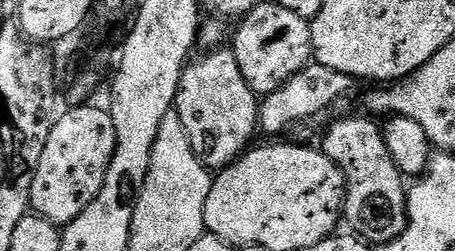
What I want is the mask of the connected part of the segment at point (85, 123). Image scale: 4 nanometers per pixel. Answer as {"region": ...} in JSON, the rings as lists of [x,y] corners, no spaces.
{"region":[[[71,106],[67,113],[60,115],[55,121],[53,130],[49,134],[49,142],[45,142],[45,150],[41,153],[41,162],[37,162],[37,174],[33,178],[31,187],[30,211],[34,215],[45,218],[49,222],[60,226],[66,226],[101,194],[101,186],[105,186],[105,174],[109,170],[109,164],[117,146],[117,130],[113,128],[113,118],[106,107],[103,108],[79,108],[83,106]]]}

